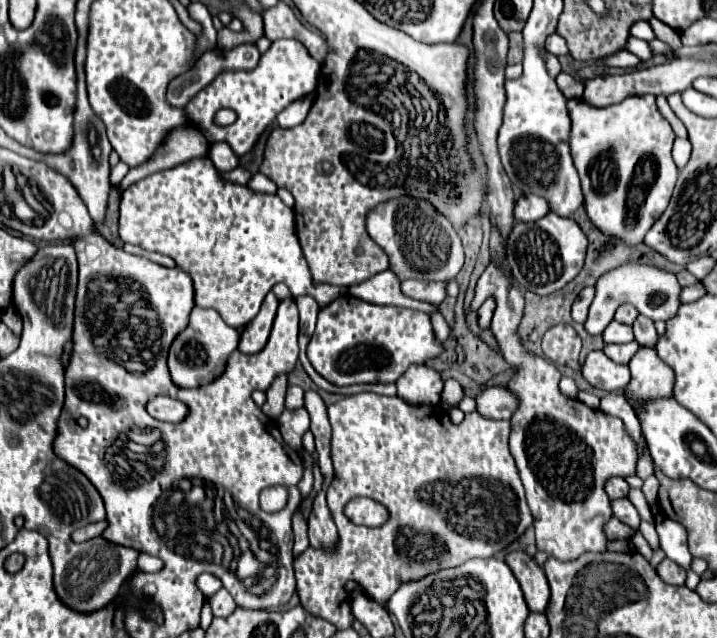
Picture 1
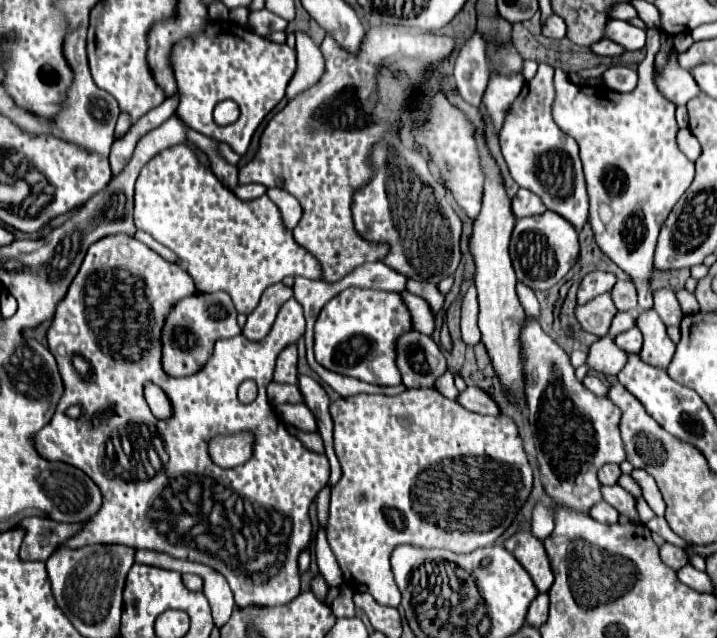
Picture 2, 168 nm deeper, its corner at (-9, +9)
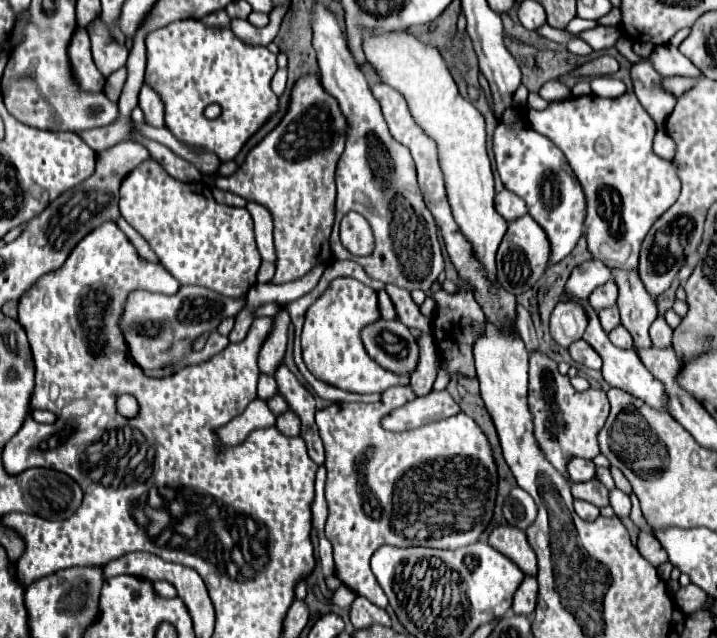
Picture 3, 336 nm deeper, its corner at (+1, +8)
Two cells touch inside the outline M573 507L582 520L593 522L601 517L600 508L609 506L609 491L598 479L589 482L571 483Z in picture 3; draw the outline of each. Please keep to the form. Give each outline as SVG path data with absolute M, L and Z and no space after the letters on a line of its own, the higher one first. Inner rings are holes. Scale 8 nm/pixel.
M598 479L589 482L571 483L571 493L573 499L586 500L586 502L594 504L599 509L610 504L609 491Z
M573 499L573 507L582 520L593 522L596 518L601 517L599 508L586 500Z

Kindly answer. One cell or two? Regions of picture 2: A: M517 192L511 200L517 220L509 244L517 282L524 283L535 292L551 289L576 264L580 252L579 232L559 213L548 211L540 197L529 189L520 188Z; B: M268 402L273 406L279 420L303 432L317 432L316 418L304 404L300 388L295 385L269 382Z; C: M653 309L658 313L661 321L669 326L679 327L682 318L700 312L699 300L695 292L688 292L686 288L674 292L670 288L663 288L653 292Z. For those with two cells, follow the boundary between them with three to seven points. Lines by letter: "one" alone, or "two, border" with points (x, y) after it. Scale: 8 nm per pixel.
A: two, border (547, 210), (532, 215), (517, 219)
B: two, border (302, 402), (283, 402), (273, 406)
C: two, border (676, 292), (675, 298), (685, 315)

